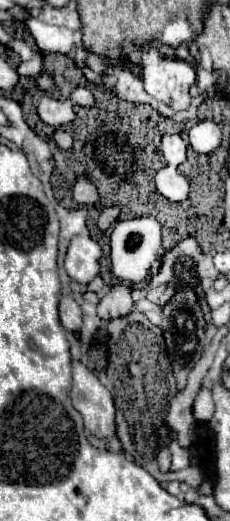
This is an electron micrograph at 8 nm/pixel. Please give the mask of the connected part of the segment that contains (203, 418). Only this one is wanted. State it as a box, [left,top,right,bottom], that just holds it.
[192,388,214,422]

